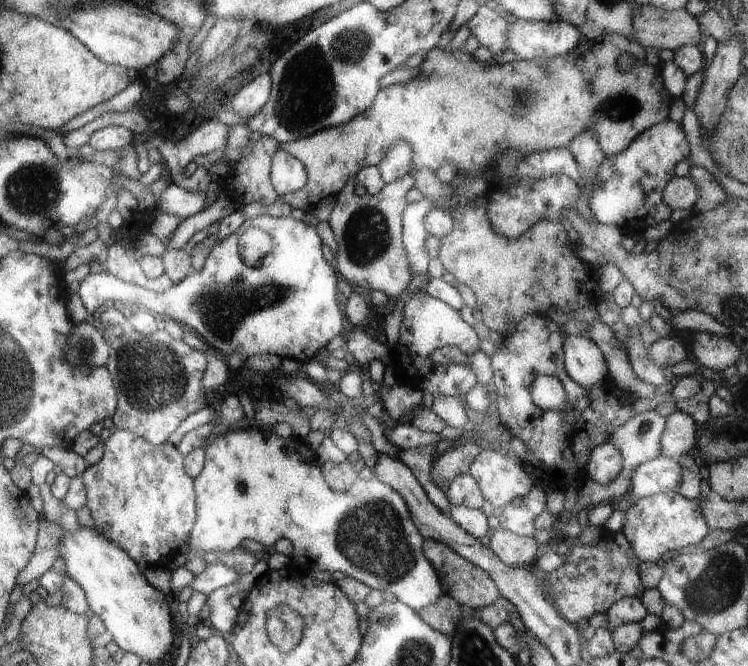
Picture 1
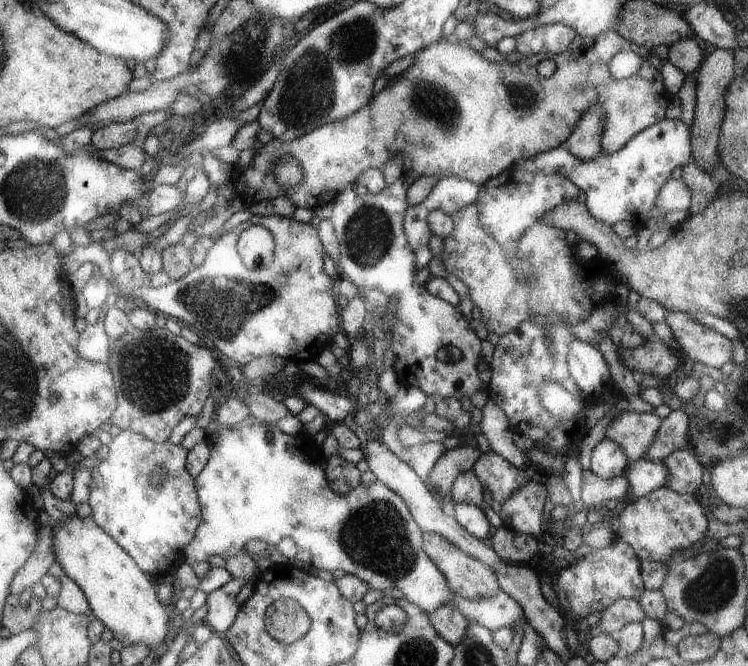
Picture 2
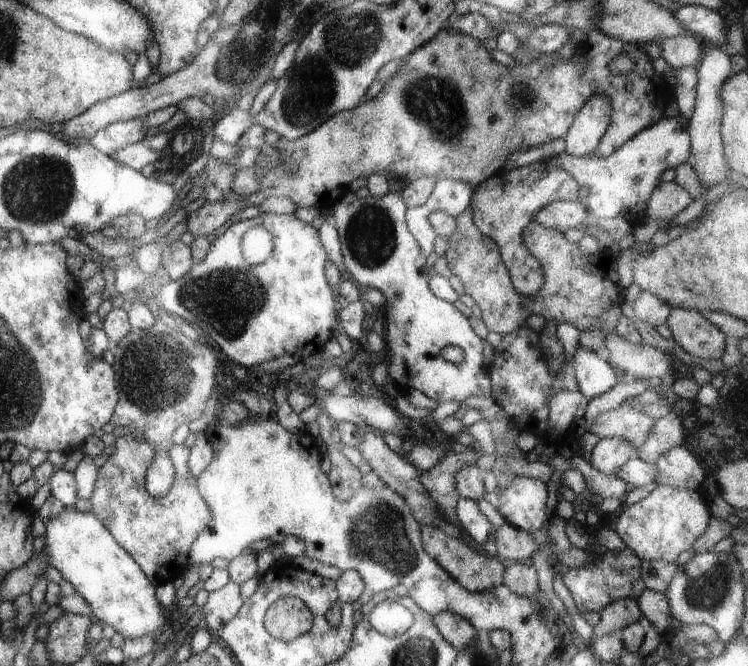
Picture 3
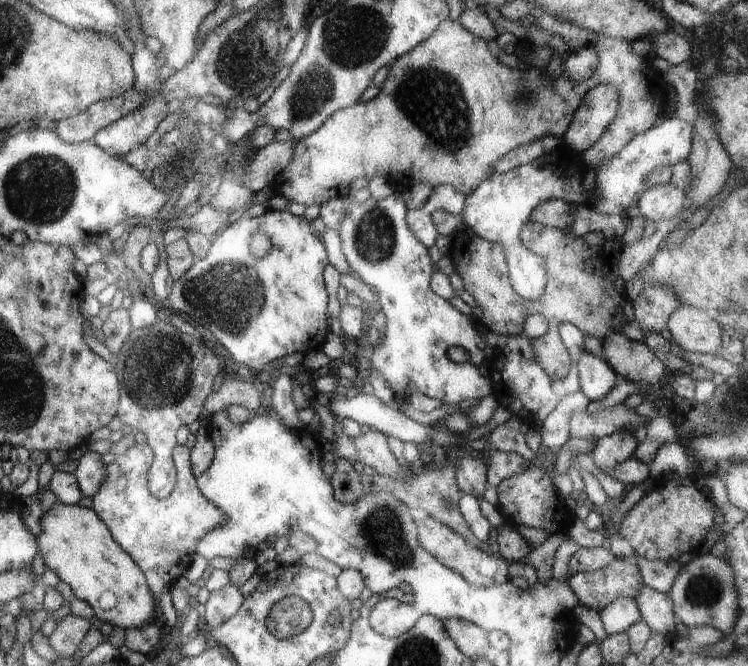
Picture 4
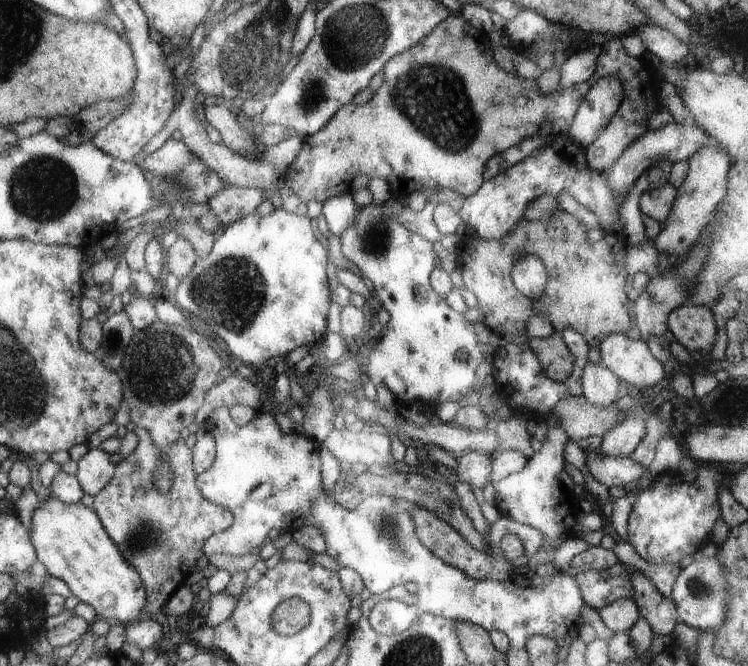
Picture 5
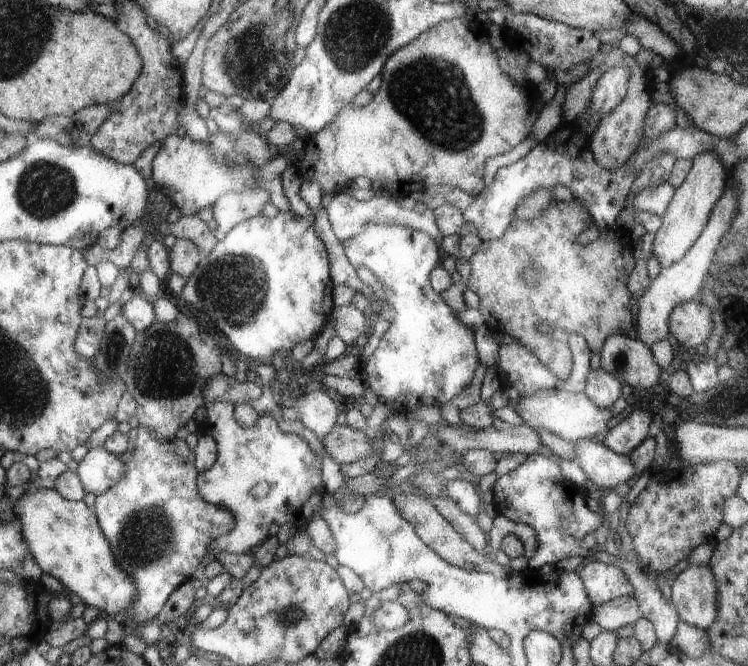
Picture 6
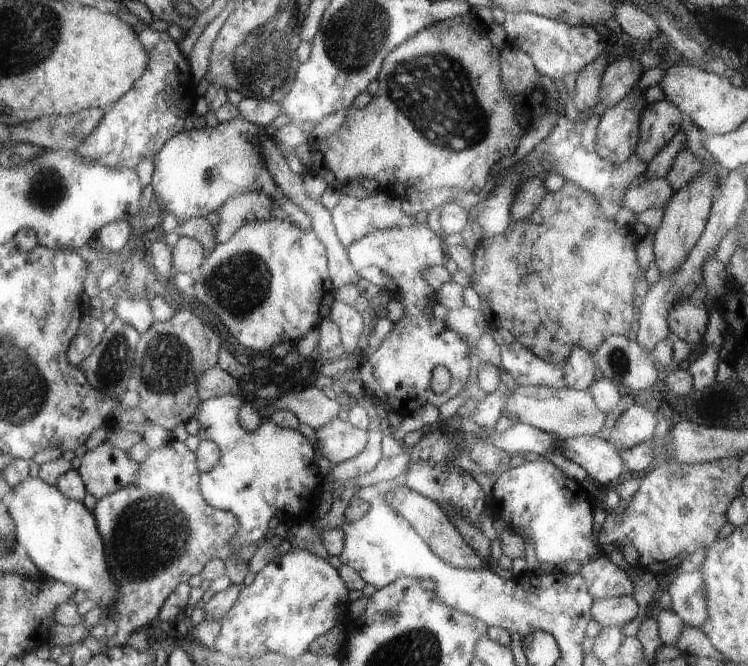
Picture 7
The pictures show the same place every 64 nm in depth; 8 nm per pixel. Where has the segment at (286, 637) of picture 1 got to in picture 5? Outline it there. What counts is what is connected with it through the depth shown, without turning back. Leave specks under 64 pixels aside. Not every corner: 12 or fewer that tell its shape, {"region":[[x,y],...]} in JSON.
{"region":[[298,598],[281,601],[270,614],[272,629],[290,635],[308,621]]}

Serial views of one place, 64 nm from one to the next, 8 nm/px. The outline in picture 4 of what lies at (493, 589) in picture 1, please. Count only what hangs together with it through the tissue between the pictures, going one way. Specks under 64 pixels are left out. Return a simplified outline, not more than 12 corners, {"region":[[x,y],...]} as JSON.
{"region":[[436,518],[415,524],[419,546],[471,586],[507,580],[507,560],[469,546]]}

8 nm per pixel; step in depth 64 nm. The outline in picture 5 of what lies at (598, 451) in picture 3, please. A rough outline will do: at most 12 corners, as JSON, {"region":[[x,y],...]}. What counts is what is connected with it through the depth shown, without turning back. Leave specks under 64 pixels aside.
{"region":[[629,416],[603,434],[599,452],[628,457],[645,434],[645,422]]}

